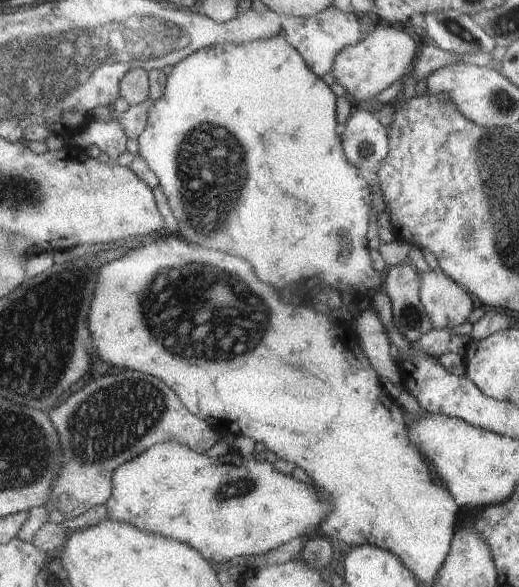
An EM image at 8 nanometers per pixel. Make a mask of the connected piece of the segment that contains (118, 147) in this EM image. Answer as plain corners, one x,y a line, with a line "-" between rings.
90,118
87,122
76,130
76,134
66,136
64,138
65,145
73,145
88,148
90,145
96,145
108,155
109,159
116,159
120,154
124,154
128,150
126,142
128,142
128,134
122,128
119,121
95,120

